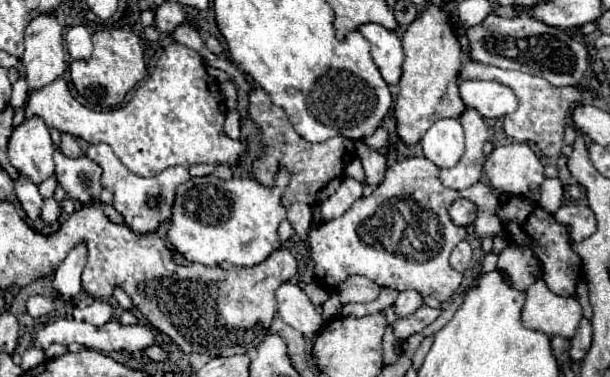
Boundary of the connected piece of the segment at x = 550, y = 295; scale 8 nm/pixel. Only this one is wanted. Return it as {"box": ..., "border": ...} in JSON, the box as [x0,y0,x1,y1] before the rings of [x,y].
{"box":[522,278,582,338],"border":[[[542,278],[526,290],[528,298],[522,310],[522,324],[550,336],[572,338],[582,318],[582,306],[576,296],[554,294]]]}

